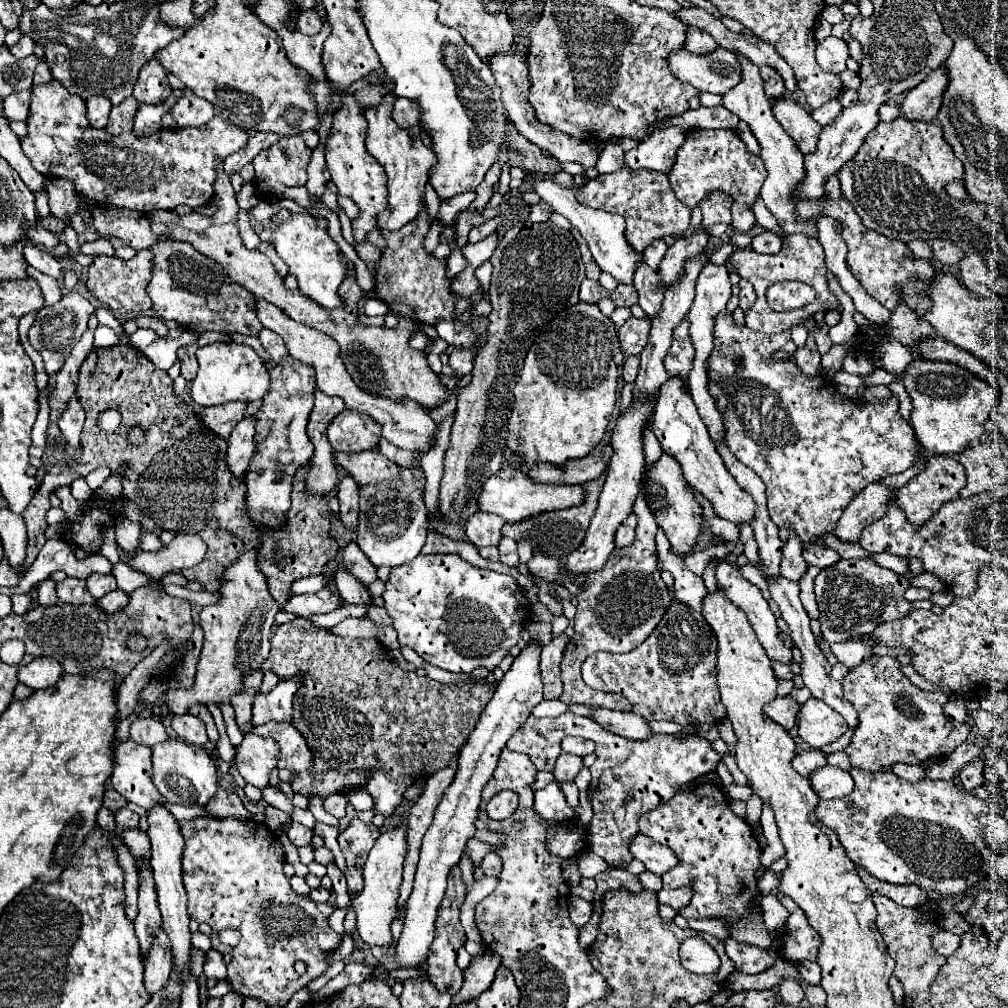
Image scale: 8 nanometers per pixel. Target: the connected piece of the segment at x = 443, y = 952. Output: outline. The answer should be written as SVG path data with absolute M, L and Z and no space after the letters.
M453 867L448 877L447 888L443 901L439 907L439 915L435 921L435 943L433 943L433 963L431 963L431 975L429 979L435 983L435 987L439 991L445 991L449 995L459 993L461 983L463 983L463 971L455 965L455 957L457 957L457 949L463 947L465 943L465 931L461 927L459 921L459 913L461 913L461 905L465 903L465 885L461 881L461 869Z

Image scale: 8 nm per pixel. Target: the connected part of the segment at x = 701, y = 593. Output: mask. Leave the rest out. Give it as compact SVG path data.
M661 529L657 531L655 541L657 541L657 557L661 563L661 569L669 571L675 579L675 599L689 605L695 611L701 611L701 601L705 599L705 593L709 593L707 587L703 585L703 579L697 577L695 573L691 573L685 567L681 557L671 553L671 549L669 549L671 545L669 545L665 533L661 533Z

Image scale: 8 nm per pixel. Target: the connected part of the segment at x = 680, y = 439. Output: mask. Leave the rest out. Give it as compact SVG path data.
M669 377L665 381L665 385L659 387L651 429L653 429L655 437L659 439L663 453L667 453L679 461L685 479L713 503L715 513L719 517L729 519L733 523L749 523L751 521L751 517L755 513L755 503L733 481L733 477L725 469L715 445L709 439L705 423L701 421L697 407L693 405L693 399L685 391L685 381L681 381L681 377Z

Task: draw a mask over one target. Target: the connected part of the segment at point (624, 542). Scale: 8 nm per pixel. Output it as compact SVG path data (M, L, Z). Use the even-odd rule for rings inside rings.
M629 515L617 529L615 533L615 547L629 547L629 543L633 543L635 539L635 525L637 525L637 517Z

